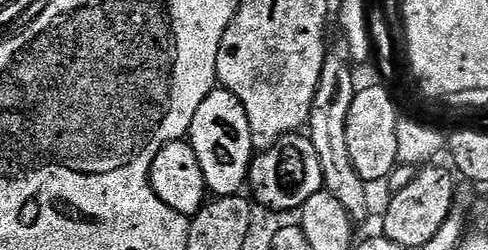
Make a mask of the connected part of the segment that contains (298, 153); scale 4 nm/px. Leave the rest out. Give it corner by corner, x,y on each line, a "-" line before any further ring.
292,133
284,136
272,148
265,149
253,157
248,169
247,183
257,205
262,204
272,210
294,212
314,194
323,191
326,181
311,137
301,133

